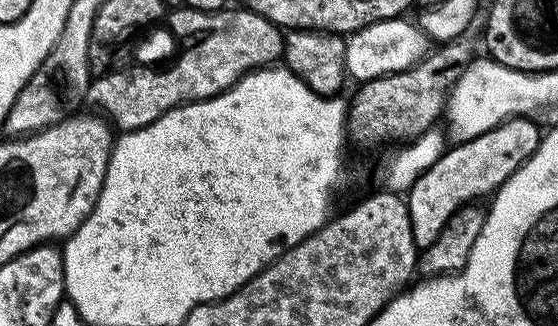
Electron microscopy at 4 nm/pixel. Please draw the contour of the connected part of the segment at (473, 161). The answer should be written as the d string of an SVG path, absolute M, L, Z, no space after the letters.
M517 117L506 119L494 129L473 139L468 139L465 143L449 146L440 159L434 161L434 165L430 165L430 169L422 172L414 181L414 185L409 187L406 192L410 209L410 229L414 229L414 241L417 248L423 249L434 245L434 237L438 237L438 233L442 233L446 221L450 221L450 217L454 217L454 213L458 213L458 209L462 209L468 203L483 200L483 195L491 196L499 191L500 186L538 149L541 138L542 131L537 124L533 123L531 119Z

